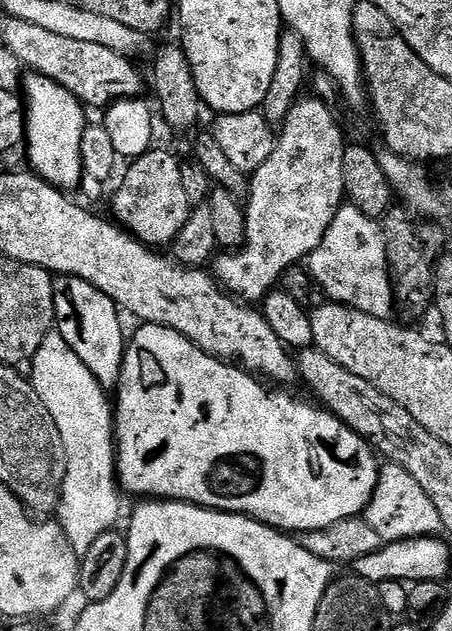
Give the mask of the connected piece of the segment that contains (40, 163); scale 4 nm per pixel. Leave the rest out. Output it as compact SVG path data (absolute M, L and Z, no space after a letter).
M28 72L21 81L21 93L25 101L25 150L27 157L31 160L30 168L35 176L42 177L44 181L54 185L55 188L64 191L72 191L85 181L83 164L81 163L81 135L86 131L89 118L86 117L85 106L82 101L78 101L61 83L53 83L40 73Z

